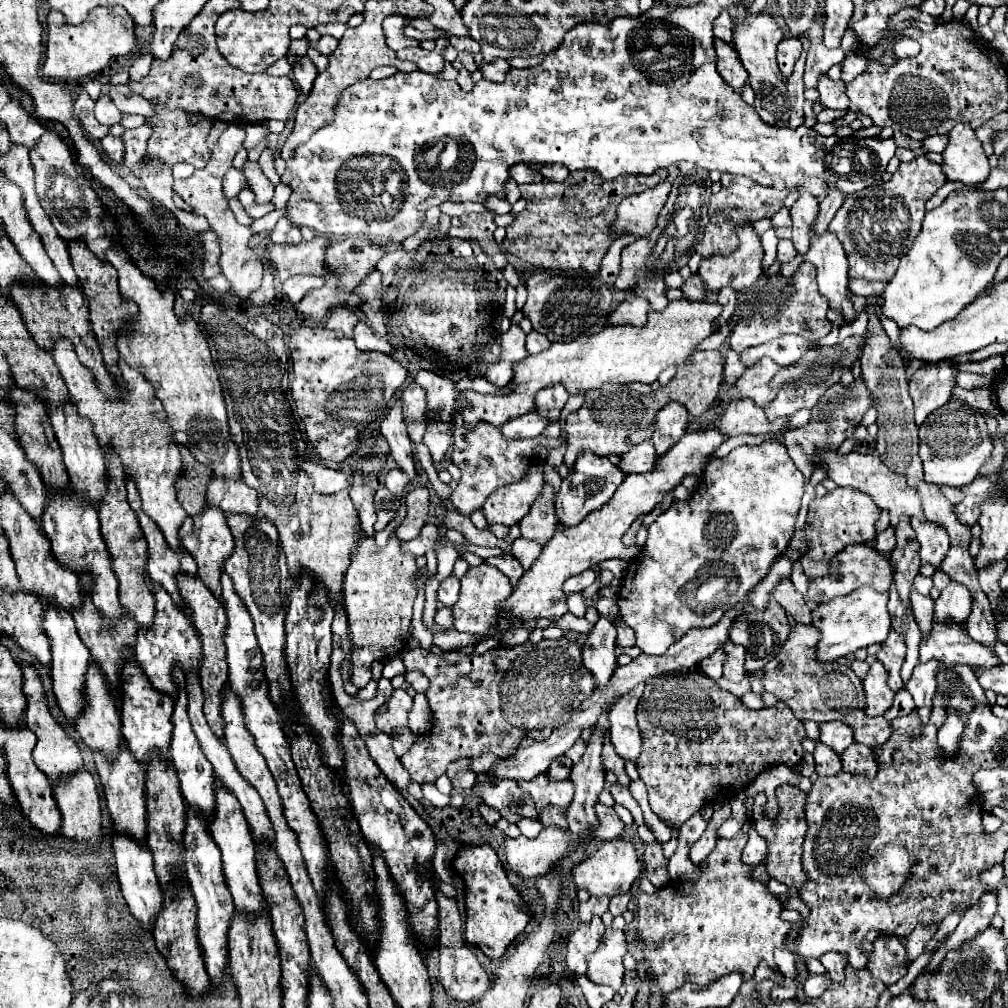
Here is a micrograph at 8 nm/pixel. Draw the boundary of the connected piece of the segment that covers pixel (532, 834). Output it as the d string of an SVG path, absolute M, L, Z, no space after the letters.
M522 818L517 823L520 832L529 839L536 838L540 831L543 829L543 825L539 821L531 820L529 818Z

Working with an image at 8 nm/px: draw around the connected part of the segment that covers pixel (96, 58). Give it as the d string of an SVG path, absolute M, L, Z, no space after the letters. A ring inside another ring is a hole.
M98 5L88 13L88 17L78 25L66 25L62 13L48 13L48 41L46 41L46 61L42 67L44 77L56 81L76 81L90 73L102 71L102 67L118 55L126 55L136 47L134 23L126 9L120 5Z

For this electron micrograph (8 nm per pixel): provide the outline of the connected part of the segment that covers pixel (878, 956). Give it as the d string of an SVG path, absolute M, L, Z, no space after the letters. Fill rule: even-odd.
M878 937L874 943L874 953L870 955L866 967L874 979L880 979L884 985L892 985L906 975L904 957L904 945L896 937Z

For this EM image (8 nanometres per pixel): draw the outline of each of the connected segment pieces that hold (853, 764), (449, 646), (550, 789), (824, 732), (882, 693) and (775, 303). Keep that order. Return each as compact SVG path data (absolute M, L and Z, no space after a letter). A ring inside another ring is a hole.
M852 743L844 753L842 753L842 771L848 771L852 775L868 775L874 777L878 771L878 763L874 761L874 755L870 751L868 745L860 745L860 743Z
M450 629L448 633L438 633L438 635L434 635L434 644L443 652L449 652L459 647L474 644L478 645L482 639L484 639L482 635L474 635L474 633L460 633L460 631Z
M540 775L530 781L518 781L518 785L520 785L520 789L524 789L524 793L528 793L532 797L532 801L536 801L538 813L542 813L544 807L548 807L548 805L566 809L574 795L574 785L570 779L568 781L550 781L546 775Z
M828 721L828 725L820 725L820 741L832 747L832 751L840 755L854 741L854 737L852 737L852 729L846 723Z
M874 661L870 665L870 671L864 677L862 685L864 685L864 693L866 693L866 713L872 717L884 715L884 711L888 707L892 707L896 693L892 693L890 685L888 685L888 671L884 669L884 665L880 661Z
M808 261L800 263L792 277L768 275L762 291L762 301L752 307L752 315L738 317L738 321L732 325L732 333L728 337L730 347L736 353L744 353L744 349L762 345L786 333L802 335L806 339L822 339L824 335L828 335L832 329L832 323L824 317L824 307L828 305L828 301L824 299L824 295L820 295L816 278L816 267ZM786 285L792 287L792 293L782 291Z

